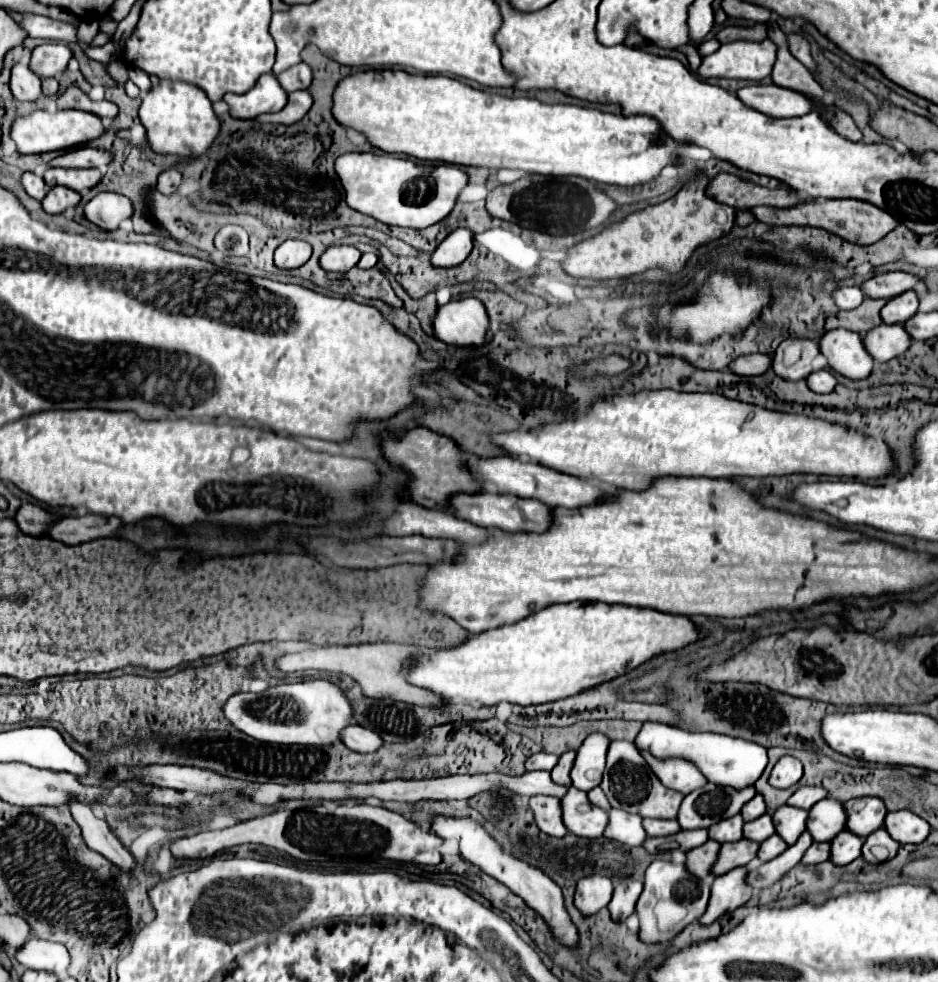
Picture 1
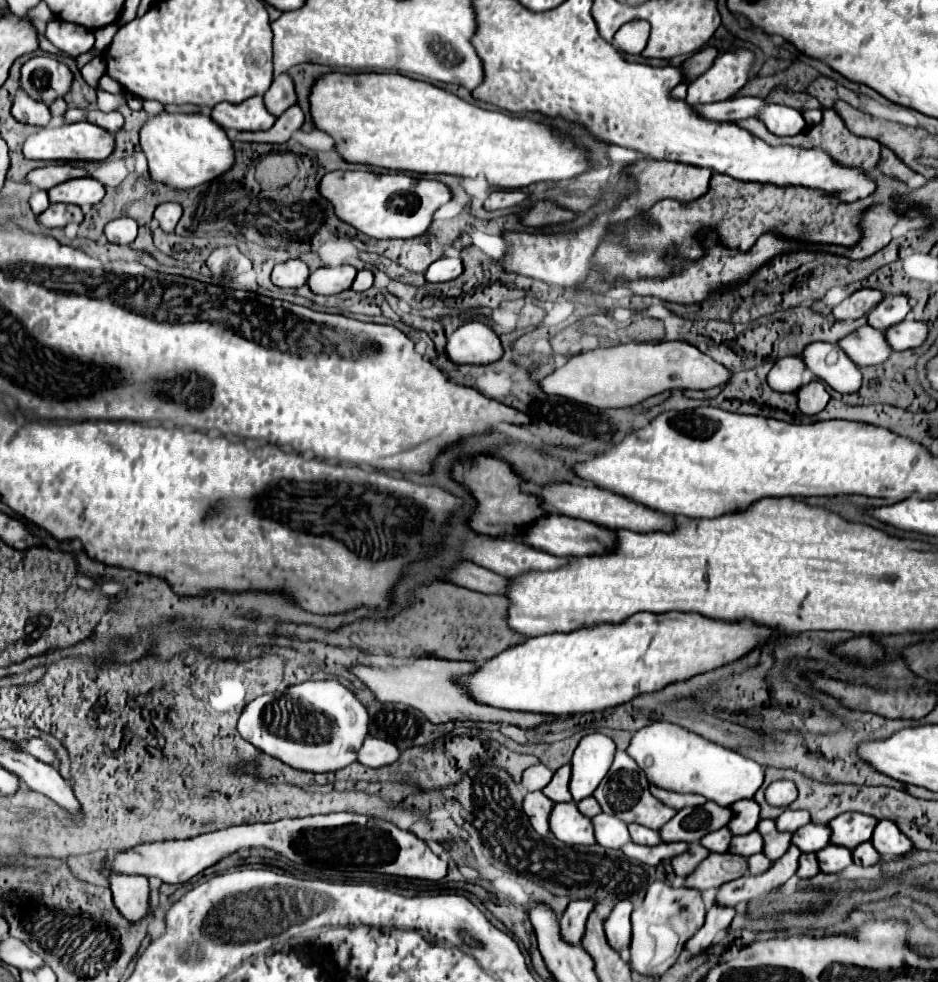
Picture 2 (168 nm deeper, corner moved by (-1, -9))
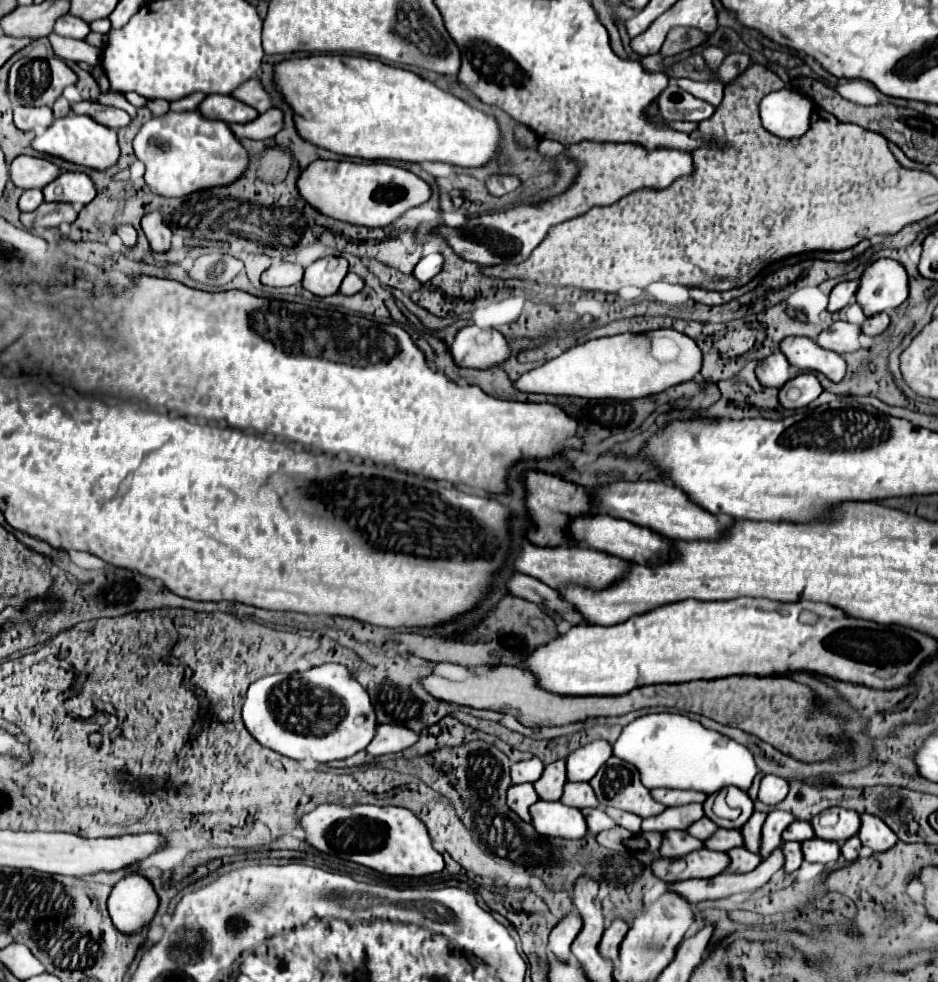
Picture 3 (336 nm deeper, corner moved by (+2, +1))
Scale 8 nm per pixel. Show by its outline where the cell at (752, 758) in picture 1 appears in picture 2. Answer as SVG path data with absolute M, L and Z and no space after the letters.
M653 722L637 730L627 752L647 774L649 782L657 784L659 788L695 792L721 806L731 806L741 798L751 798L763 784L765 774L763 766L753 758L703 740L701 736L669 722Z

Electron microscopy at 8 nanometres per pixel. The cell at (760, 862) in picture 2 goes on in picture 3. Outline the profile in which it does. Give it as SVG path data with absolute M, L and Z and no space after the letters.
M744 846L734 848L730 852L730 866L726 868L726 872L734 872L734 874L744 874L744 872L752 872L758 864L760 864L760 856L748 852Z

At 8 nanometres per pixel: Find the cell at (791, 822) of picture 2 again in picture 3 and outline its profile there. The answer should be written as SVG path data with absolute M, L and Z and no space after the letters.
M772 810L762 826L762 846L760 852L762 860L766 860L770 856L772 850L776 850L782 844L782 832L784 828L788 828L794 822L794 816L790 812L784 810Z

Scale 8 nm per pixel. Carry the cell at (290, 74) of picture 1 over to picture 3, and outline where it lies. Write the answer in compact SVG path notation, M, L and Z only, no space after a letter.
M250 80L250 82L242 84L242 86L238 86L238 90L234 90L234 94L230 94L230 96L238 98L240 102L252 106L258 112L266 112L268 108L272 108L270 94L256 80Z

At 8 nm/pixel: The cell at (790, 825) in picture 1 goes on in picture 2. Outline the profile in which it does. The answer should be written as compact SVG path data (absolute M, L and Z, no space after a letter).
M761 820L759 826L757 826L757 830L763 834L763 840L765 840L763 852L765 852L767 858L773 860L773 862L779 860L779 858L787 852L787 848L791 846L793 834L777 830L775 820Z

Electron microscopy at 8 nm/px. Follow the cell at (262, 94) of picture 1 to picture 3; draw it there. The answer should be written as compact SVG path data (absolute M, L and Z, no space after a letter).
M222 94L206 96L206 98L200 102L198 112L200 112L204 118L222 120L222 122L226 122L226 124L232 124L232 122L246 124L246 122L252 122L252 120L258 116L258 112L252 110L250 106L238 102L238 100L232 98L232 96L222 96Z

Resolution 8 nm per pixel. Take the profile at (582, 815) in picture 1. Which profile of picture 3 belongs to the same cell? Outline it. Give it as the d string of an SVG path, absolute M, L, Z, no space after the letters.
M538 800L530 806L532 826L542 836L578 840L586 834L586 820L578 808L564 806L562 802Z

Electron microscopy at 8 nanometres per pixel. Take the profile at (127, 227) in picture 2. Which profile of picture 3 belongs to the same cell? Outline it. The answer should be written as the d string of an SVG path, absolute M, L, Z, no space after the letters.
M118 226L116 234L122 238L124 246L136 246L136 230L132 226Z

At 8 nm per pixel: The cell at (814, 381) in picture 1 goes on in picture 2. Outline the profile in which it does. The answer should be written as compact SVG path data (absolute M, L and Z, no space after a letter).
M815 380L815 382L809 382L809 384L801 386L797 390L797 398L799 398L799 410L803 414L813 416L813 414L819 414L827 406L827 402L829 402L831 396L825 390L823 382Z

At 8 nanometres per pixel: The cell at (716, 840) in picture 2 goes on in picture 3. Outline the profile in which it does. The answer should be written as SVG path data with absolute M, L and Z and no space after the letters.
M700 818L698 822L694 822L690 828L688 828L688 834L692 834L694 838L698 838L698 840L708 840L712 834L714 834L714 830L716 830L718 826L710 820L710 818Z

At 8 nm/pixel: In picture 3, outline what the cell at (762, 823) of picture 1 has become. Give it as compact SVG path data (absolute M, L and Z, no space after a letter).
M718 828L712 838L708 838L704 842L706 848L710 850L716 850L716 852L728 852L732 848L738 848L742 846L742 834L740 830L726 830L726 828Z

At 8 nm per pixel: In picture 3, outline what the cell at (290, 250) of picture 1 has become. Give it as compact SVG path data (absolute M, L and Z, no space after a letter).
M280 264L280 266L270 266L264 274L262 274L262 284L264 286L272 286L272 288L284 288L284 286L294 286L298 282L302 282L302 274L304 268L298 264Z

